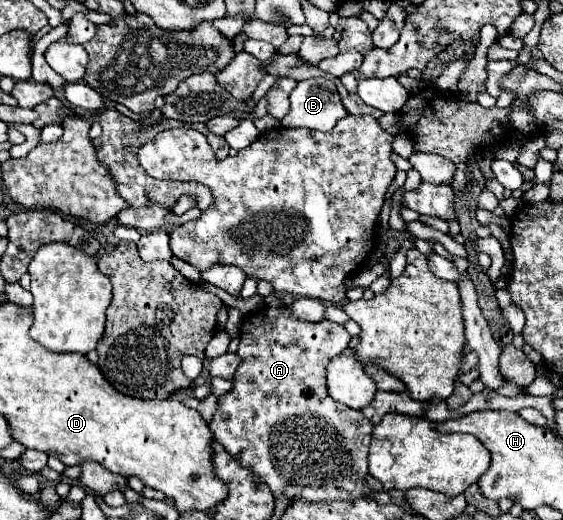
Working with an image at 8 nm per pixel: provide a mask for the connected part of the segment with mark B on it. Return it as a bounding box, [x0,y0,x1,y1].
[282,78,348,132]

